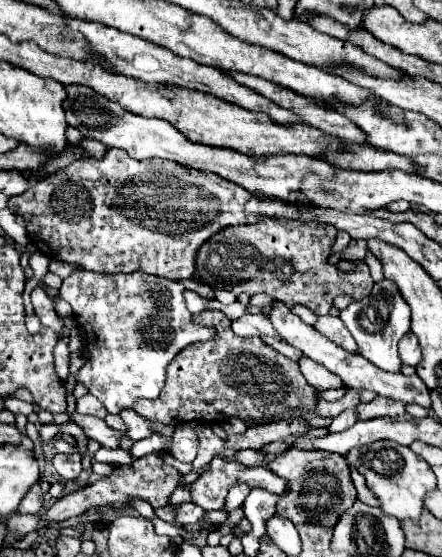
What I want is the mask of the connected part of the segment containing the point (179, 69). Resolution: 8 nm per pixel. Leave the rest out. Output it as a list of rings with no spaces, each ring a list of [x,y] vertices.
[[[68,20],[70,30],[82,32],[88,42],[92,44],[92,48],[96,50],[96,54],[104,56],[108,60],[108,64],[116,66],[122,74],[130,76],[130,78],[138,78],[144,82],[160,82],[160,84],[174,84],[174,86],[182,86],[182,88],[190,88],[190,90],[200,90],[206,94],[212,94],[224,102],[236,104],[240,108],[252,110],[252,112],[266,112],[272,120],[280,122],[280,124],[294,124],[298,122],[298,116],[294,116],[294,112],[278,108],[272,100],[266,100],[264,96],[260,96],[258,92],[250,90],[250,88],[242,88],[238,82],[234,82],[228,74],[224,74],[218,68],[210,68],[204,64],[198,64],[190,58],[180,58],[172,52],[168,52],[162,46],[156,46],[148,40],[142,40],[138,36],[130,36],[126,32],[120,32],[116,28],[98,24],[98,22],[86,22],[86,20]]]

